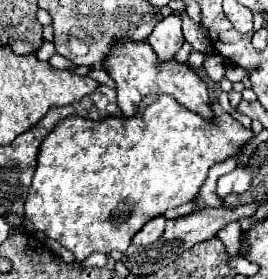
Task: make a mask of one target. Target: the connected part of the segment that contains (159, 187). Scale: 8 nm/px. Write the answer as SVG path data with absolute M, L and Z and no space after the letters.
M147 95L141 105L141 113L129 119L107 117L91 121L71 115L59 121L39 147L33 183L25 201L25 217L35 229L69 249L77 261L83 261L95 251L111 253L117 249L125 253L133 235L147 221L163 215L171 207L191 201L203 185L209 167L235 155L237 149L251 139L251 129L245 129L237 119L225 113L217 101L211 103L217 113L213 123L203 121L195 111L179 105L169 95Z

